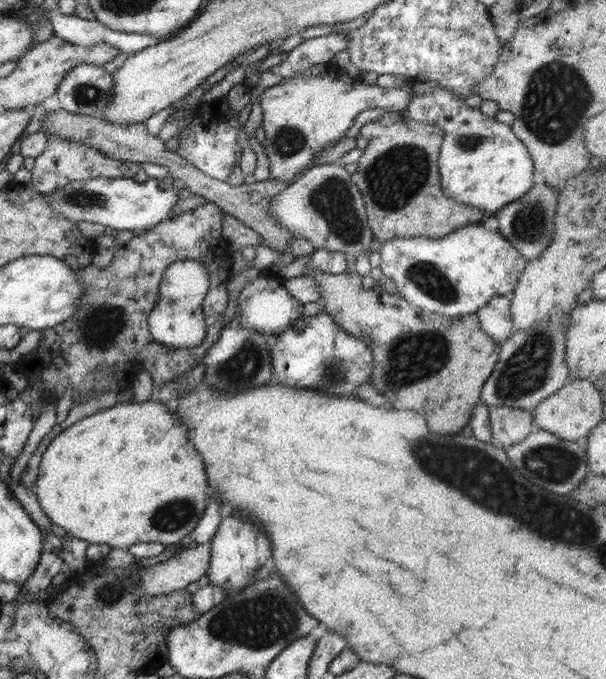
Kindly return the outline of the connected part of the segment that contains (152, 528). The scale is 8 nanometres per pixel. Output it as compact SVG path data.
M148 400L138 403L131 401L128 403L120 403L102 410L92 416L85 417L66 428L61 434L58 434L42 454L42 462L40 462L40 474L37 477L33 491L37 496L37 501L46 516L63 528L66 533L79 540L84 540L89 545L108 545L111 547L127 549L134 544L150 542L168 545L185 541L192 533L192 530L198 525L198 521L207 507L208 503L208 482L206 482L206 472L204 472L204 462L202 456L194 450L194 446L188 442L188 430L186 426L178 421L178 415L172 405L162 402L152 402Z

